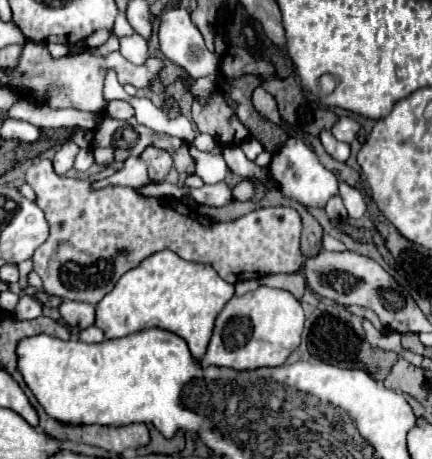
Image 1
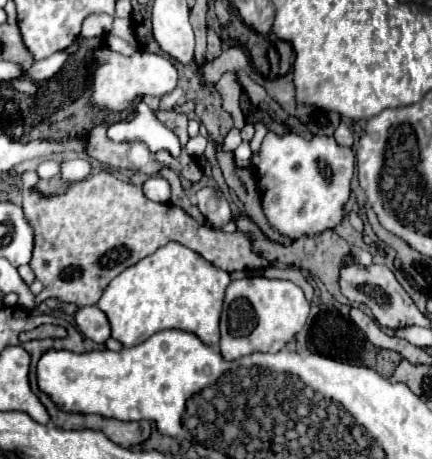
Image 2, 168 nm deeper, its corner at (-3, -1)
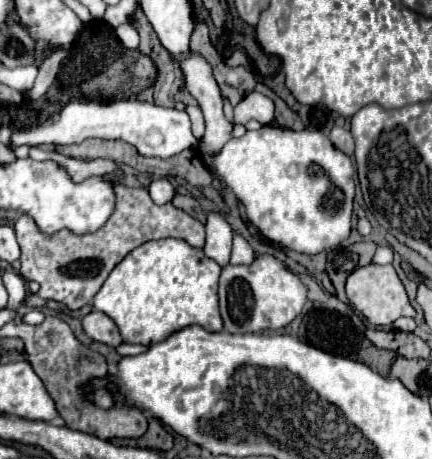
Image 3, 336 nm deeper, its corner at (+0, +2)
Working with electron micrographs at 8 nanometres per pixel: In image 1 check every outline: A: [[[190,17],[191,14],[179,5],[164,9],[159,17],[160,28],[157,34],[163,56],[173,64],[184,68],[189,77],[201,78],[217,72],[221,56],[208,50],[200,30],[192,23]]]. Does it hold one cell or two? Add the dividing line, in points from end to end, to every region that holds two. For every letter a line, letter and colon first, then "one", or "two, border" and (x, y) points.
A: one

